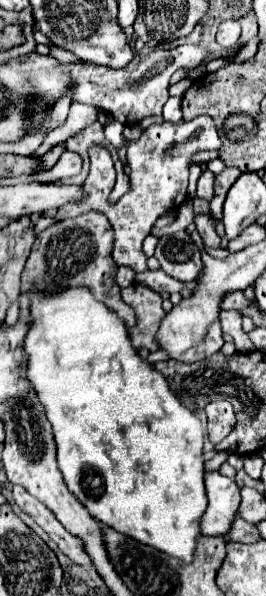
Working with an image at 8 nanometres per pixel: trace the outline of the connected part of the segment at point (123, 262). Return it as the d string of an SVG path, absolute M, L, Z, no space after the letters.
M206 115L196 117L192 122L180 120L176 124L164 122L164 124L148 126L142 132L140 140L126 144L128 146L126 158L132 168L130 190L116 204L112 204L108 196L116 180L114 164L110 152L102 144L94 144L90 148L90 174L84 182L84 190L88 192L88 196L82 202L66 204L58 208L54 220L60 222L60 220L76 218L90 210L102 212L114 230L114 246L112 246L114 262L118 266L128 266L134 272L144 272L148 270L148 266L146 266L146 256L142 252L142 240L148 236L148 232L154 228L160 216L164 216L166 212L174 212L186 200L188 164L192 154L198 150L218 150L221 145L216 126Z

